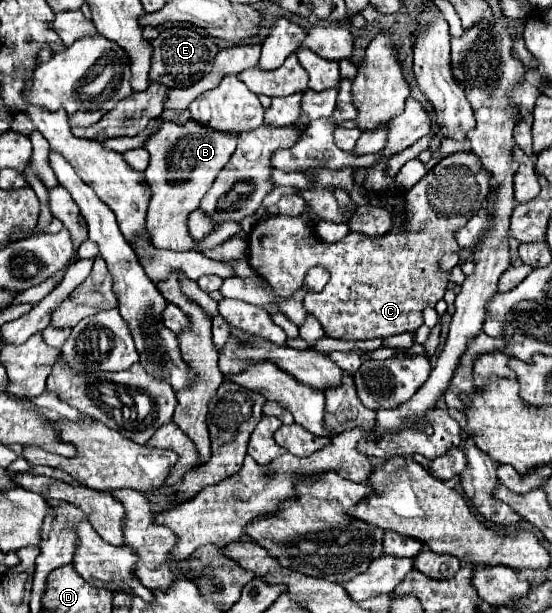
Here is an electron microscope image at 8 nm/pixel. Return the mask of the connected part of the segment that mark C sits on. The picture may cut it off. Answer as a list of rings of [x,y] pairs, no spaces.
[[[459,152],[442,158],[434,172],[459,180],[459,188],[467,192],[467,204],[455,216],[439,216],[431,208],[431,184],[435,180],[419,180],[405,192],[407,220],[399,230],[399,256],[395,256],[395,230],[383,238],[367,238],[363,234],[347,234],[343,240],[327,244],[313,234],[311,218],[305,212],[299,218],[267,216],[249,234],[247,260],[251,268],[271,284],[281,300],[289,300],[303,288],[303,278],[309,268],[325,266],[331,280],[321,292],[307,292],[303,306],[307,314],[315,316],[325,336],[341,340],[369,340],[387,338],[395,334],[415,332],[423,324],[423,308],[435,306],[447,288],[447,274],[439,272],[437,262],[447,252],[459,252],[455,232],[481,208],[489,194],[489,180],[479,158],[473,152]]]

